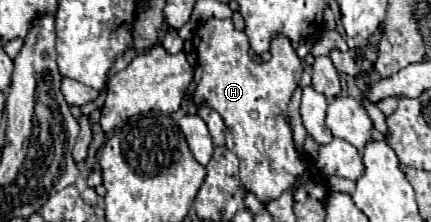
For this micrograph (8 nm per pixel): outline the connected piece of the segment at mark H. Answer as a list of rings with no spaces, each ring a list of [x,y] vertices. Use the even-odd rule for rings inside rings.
[[[230,18],[206,20],[194,32],[192,42],[198,44],[198,64],[202,68],[202,80],[192,94],[194,106],[208,106],[222,116],[227,132],[225,146],[240,158],[242,186],[262,202],[278,198],[310,166],[294,150],[286,114],[290,96],[302,76],[300,58],[290,46],[290,40],[284,34],[276,34],[270,44],[270,60],[254,62],[246,34],[234,30]]]

